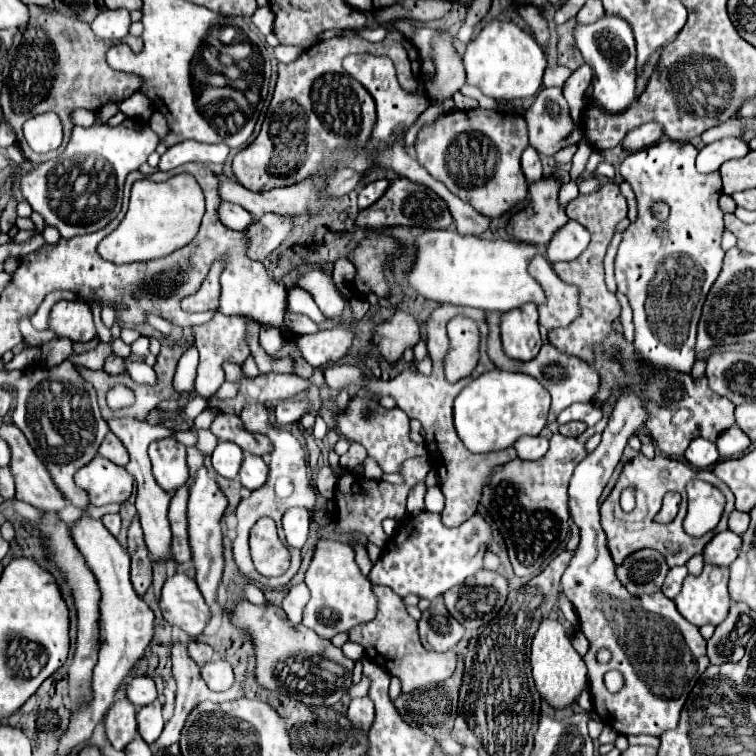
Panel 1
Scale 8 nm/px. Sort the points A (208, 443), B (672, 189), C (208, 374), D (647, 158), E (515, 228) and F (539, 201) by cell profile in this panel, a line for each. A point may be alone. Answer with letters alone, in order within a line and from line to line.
A
B D
C
E F

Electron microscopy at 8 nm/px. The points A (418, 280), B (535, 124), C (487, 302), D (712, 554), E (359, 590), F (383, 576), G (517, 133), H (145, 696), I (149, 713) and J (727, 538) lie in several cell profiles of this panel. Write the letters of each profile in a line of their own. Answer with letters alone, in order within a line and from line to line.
A C
B
D J
E
F
G
H
I

